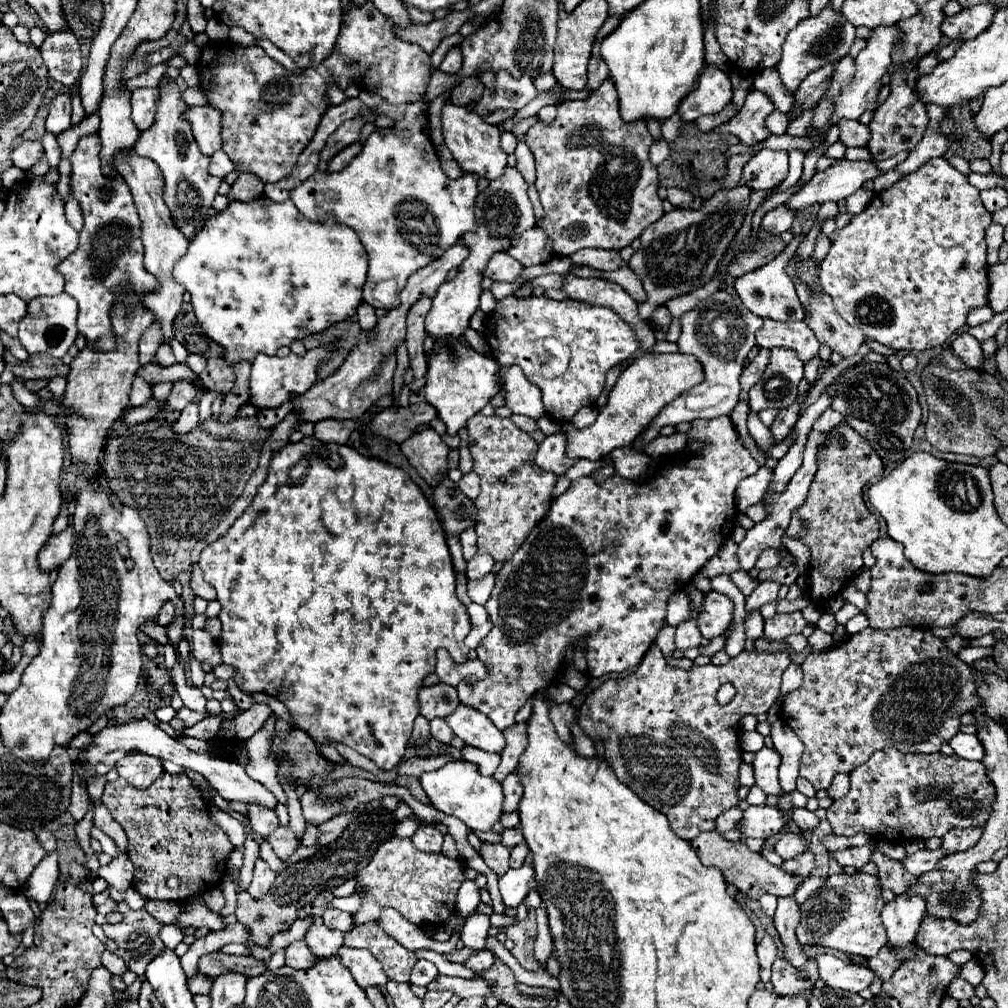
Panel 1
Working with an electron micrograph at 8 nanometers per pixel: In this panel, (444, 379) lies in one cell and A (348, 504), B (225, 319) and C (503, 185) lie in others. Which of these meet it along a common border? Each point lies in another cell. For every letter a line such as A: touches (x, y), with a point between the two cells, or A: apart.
A: apart
B: apart
C: touches (449, 336)

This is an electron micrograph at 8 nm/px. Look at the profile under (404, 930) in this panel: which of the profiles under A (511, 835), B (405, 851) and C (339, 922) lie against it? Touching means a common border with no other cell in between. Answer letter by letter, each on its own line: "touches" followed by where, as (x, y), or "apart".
A: apart
B: touches (399, 912)
C: apart

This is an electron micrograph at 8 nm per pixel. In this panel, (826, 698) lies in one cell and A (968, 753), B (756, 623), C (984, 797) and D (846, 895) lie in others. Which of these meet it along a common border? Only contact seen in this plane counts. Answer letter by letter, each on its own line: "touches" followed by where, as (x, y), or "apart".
A: touches (953, 735)
B: apart
C: touches (894, 749)
D: apart

